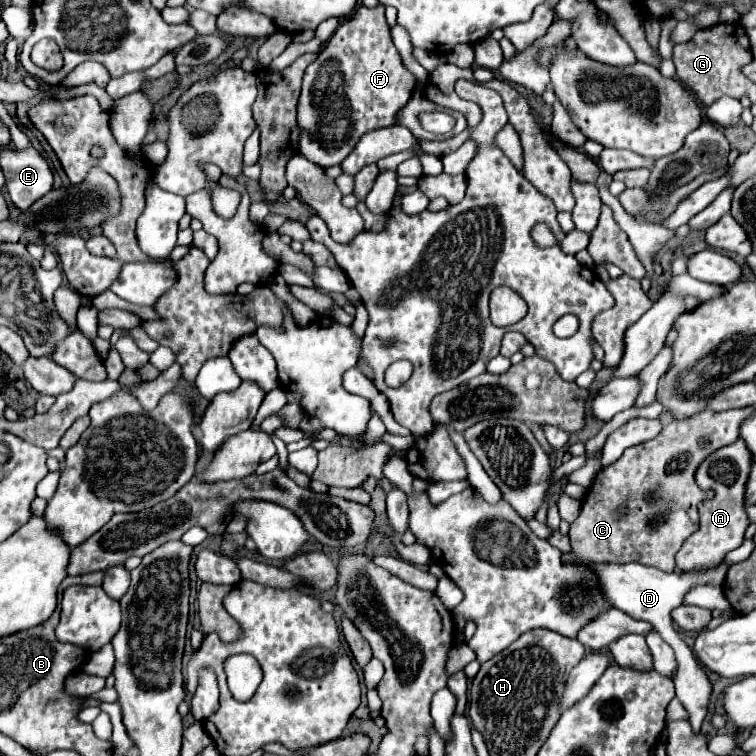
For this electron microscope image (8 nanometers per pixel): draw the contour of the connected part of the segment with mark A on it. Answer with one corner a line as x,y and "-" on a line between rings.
736,440
732,446
724,446
712,452
696,470
696,484
702,490
708,490
712,498
704,498
698,504
700,528
694,532
680,552
676,554
676,566
680,570
692,570
698,566
712,566
720,562
730,550
738,548
744,542
744,532
750,526
748,514
744,510
744,486
748,482
748,472
752,468
752,456
744,448
744,440

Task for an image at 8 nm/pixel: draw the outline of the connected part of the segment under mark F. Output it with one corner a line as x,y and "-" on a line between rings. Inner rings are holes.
378,4
376,8
358,6
354,16
348,18
326,42
316,62
312,62
306,68
302,94
298,102
298,124
302,128
300,154
324,168
340,164
354,150
362,134
396,124
394,122
396,112
410,100
414,86
416,86
416,78
406,70
392,42
390,26
384,16
384,6
382,4

